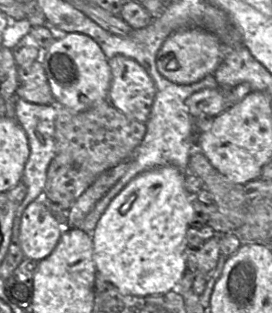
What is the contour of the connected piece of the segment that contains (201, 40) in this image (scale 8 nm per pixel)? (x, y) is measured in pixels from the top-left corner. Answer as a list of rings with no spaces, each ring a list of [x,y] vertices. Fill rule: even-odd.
[[[186,27],[170,35],[156,55],[156,68],[161,76],[178,85],[188,85],[212,75],[223,60],[219,39],[202,28]]]

